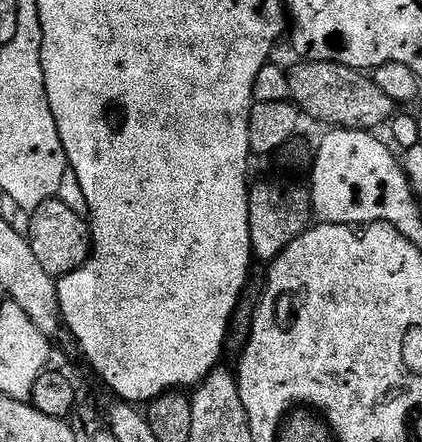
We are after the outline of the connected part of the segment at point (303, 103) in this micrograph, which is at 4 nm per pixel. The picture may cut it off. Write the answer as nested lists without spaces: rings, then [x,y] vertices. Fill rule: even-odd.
[[[309,63],[297,71],[288,71],[290,81],[291,102],[305,116],[317,119],[320,123],[329,123],[332,129],[343,129],[346,131],[375,132],[375,127],[380,127],[389,122],[397,114],[397,104],[390,102],[373,85],[371,78],[357,73],[351,67],[343,67],[341,63]]]

